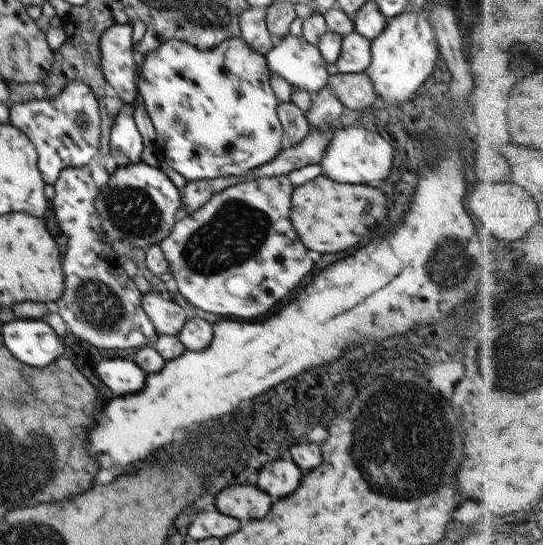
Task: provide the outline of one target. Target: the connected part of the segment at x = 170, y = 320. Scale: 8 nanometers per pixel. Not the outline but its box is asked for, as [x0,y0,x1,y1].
[142,294,189,336]

